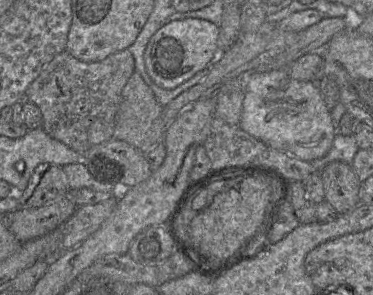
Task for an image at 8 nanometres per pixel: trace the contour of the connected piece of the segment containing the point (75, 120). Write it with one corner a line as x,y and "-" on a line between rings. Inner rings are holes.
128,49
99,62
83,62
64,51
57,55
31,83
25,93
25,100
39,107
43,116
42,127
50,137
78,153
85,153
90,148
113,138
122,92
134,72
135,59

